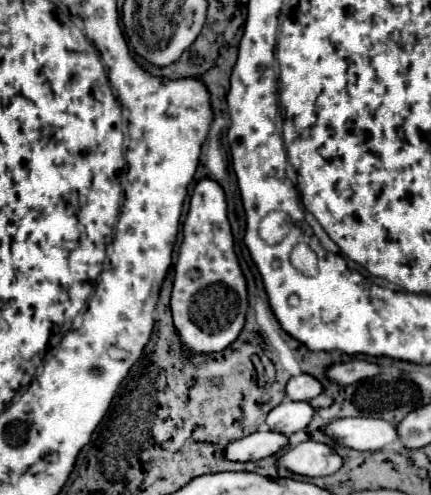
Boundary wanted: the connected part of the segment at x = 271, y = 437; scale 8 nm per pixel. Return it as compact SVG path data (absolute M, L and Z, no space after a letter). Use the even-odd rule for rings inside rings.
M259 430L255 434L229 442L227 448L223 450L223 456L231 462L261 460L265 456L277 454L285 444L287 444L287 438L283 434L275 434L271 430Z

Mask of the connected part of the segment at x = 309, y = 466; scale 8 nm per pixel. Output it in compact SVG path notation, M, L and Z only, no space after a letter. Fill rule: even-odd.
M307 440L285 450L277 464L299 476L329 476L341 468L343 460L327 444Z

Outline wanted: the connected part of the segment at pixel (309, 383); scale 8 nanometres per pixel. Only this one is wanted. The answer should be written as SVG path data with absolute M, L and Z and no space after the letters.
M299 374L299 376L291 378L285 386L285 394L289 396L289 400L295 400L295 402L309 402L317 394L321 394L321 390L323 388L321 388L319 380L315 380L309 374Z

